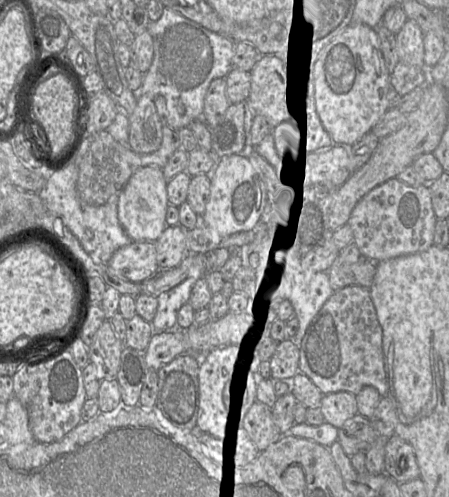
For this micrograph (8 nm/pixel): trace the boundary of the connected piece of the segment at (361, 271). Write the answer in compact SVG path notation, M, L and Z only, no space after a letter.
M352 242L343 248L327 271L334 291L357 285L370 288L377 270L377 263L363 255Z

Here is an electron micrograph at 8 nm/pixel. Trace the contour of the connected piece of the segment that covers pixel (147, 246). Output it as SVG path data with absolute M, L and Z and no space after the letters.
M131 241L116 250L107 265L125 280L141 284L158 270L154 242Z

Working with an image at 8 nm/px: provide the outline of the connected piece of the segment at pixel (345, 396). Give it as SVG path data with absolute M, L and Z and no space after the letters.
M346 391L323 395L320 409L324 421L340 429L358 414L356 395Z

